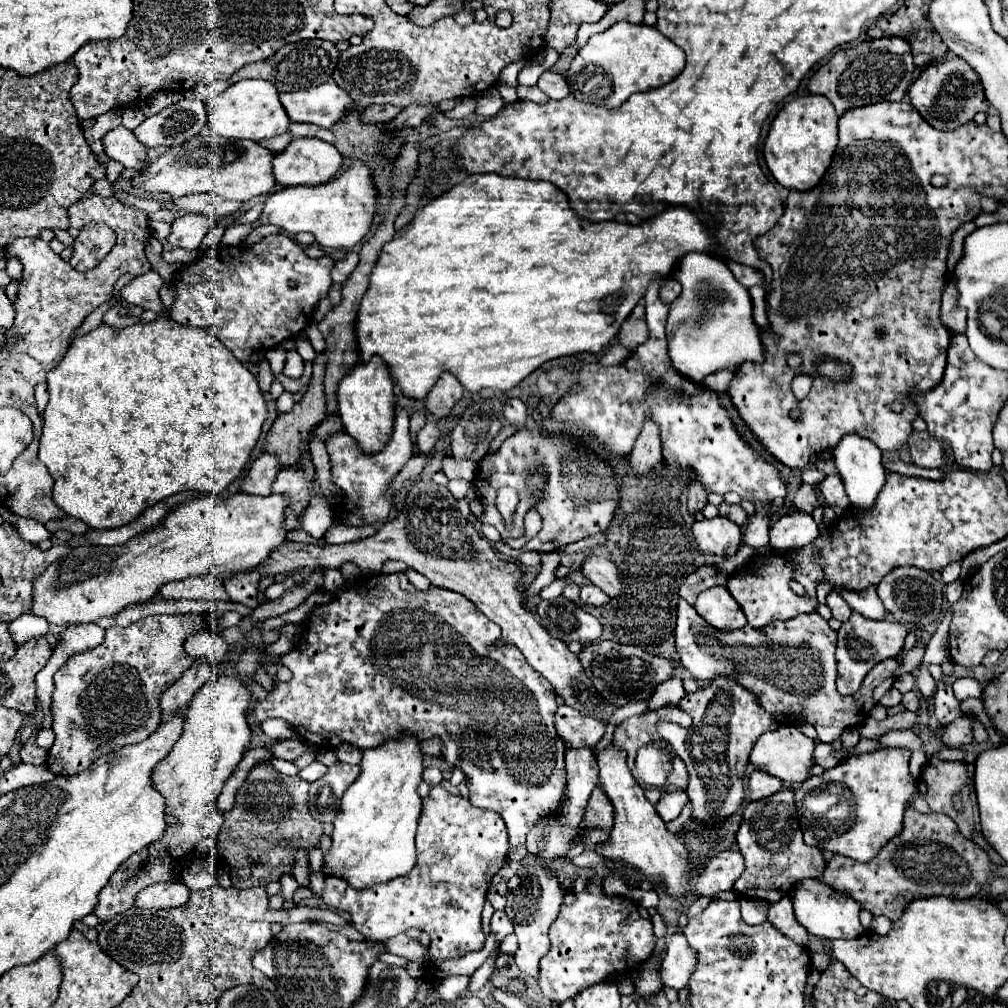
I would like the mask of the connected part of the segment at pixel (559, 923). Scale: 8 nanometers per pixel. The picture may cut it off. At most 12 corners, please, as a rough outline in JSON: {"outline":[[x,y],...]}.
{"outline":[[602,876],[562,904],[540,960],[560,1004],[630,976],[656,946],[638,904]]}

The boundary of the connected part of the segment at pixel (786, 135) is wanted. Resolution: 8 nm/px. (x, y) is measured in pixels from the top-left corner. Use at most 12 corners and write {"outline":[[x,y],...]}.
{"outline":[[824,96],[774,118],[764,158],[788,190],[814,188],[838,142]]}

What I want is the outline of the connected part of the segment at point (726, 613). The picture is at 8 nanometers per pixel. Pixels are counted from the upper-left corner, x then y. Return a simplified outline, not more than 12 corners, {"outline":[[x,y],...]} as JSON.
{"outline":[[724,586],[698,594],[696,612],[718,630],[746,626]]}

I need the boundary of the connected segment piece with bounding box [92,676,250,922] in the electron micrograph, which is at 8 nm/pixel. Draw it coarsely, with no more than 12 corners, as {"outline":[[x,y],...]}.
{"outline":[[220,676],[190,702],[152,786],[174,818],[92,910],[134,906],[216,836],[218,796],[250,744],[250,690]]}

